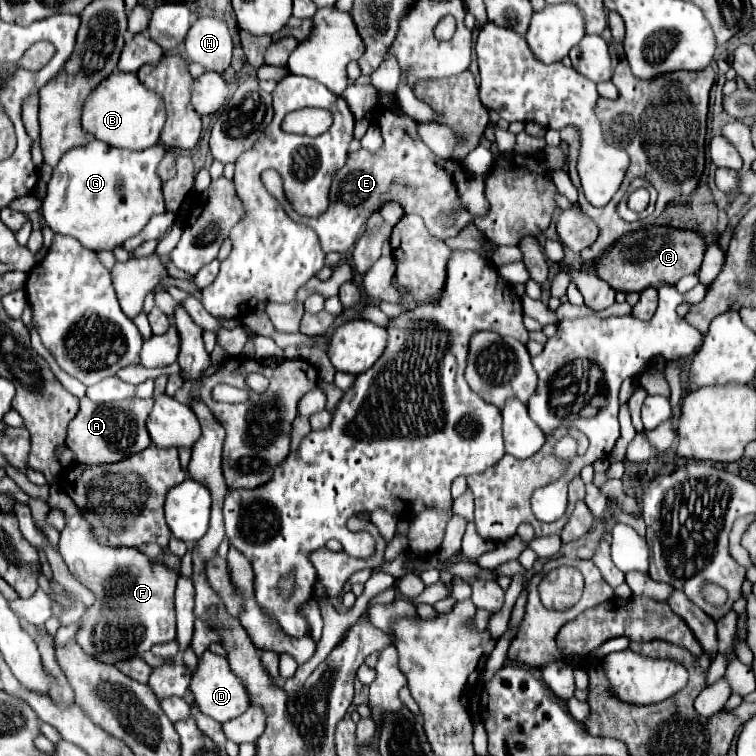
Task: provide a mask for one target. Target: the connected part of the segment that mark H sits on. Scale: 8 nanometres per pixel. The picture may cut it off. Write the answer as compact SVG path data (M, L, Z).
M198 18L184 40L190 62L202 64L206 70L224 72L232 58L232 38L224 20Z

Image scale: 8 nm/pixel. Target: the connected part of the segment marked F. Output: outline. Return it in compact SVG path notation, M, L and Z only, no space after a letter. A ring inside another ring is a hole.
M50 486L48 504L62 510L66 518L66 528L60 532L60 554L70 574L88 590L92 590L96 598L94 604L86 608L80 618L76 642L100 662L114 664L116 660L140 656L154 644L174 640L174 590L178 582L178 572L174 568L162 566L160 562L148 558L136 548L100 546L90 530L90 524L82 518L72 498L56 486ZM132 626L138 628L136 632L140 632L140 648L128 648L128 630L132 630Z

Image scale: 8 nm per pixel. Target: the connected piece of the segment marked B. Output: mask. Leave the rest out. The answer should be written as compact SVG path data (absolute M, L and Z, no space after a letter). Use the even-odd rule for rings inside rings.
M112 72L100 82L84 100L82 128L96 140L102 140L114 148L146 150L160 138L160 130L166 122L162 98L146 90L132 72Z

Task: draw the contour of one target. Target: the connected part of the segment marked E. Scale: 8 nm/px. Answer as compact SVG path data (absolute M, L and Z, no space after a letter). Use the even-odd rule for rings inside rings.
M390 106L378 112L378 126L382 130L384 148L378 154L372 154L368 150L358 150L348 156L344 168L334 176L330 196L334 198L320 218L302 218L298 216L288 200L282 200L282 208L288 212L290 218L296 222L306 222L312 226L312 230L320 238L322 250L328 252L346 252L350 250L358 236L362 234L362 228L368 220L368 216L378 210L388 200L398 200L406 214L418 214L426 222L428 230L438 236L440 240L446 240L448 236L454 236L462 226L472 224L476 216L482 216L486 212L486 198L484 198L484 174L468 178L462 166L456 162L456 176L452 168L452 176L448 176L446 168L438 162L436 154L420 140L416 132L416 120L402 114L398 108ZM442 216L452 216L454 226L434 226Z

